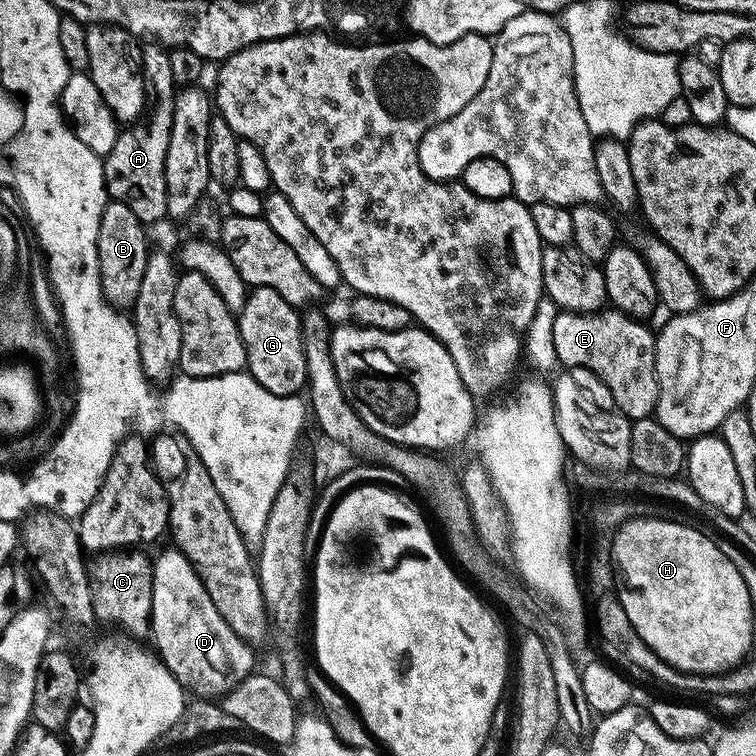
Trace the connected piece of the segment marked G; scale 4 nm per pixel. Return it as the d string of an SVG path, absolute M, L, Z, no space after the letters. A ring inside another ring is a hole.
M252 288L242 306L242 310L238 313L240 337L244 343L246 358L248 359L246 371L263 388L270 390L270 394L294 396L308 383L304 339L302 338L302 326L300 325L301 319L301 313L292 308L290 302L286 302L286 298L282 298L282 294L278 294L278 290L270 290L269 288Z

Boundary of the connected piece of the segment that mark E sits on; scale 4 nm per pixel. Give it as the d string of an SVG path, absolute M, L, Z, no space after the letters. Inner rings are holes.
M560 310L554 318L554 350L558 350L560 364L568 370L585 368L593 372L612 395L611 403L631 421L652 416L660 393L656 373L656 337L653 329L644 324L647 323L635 316L615 310Z

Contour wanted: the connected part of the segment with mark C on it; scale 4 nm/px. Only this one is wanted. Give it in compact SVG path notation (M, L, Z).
M106 554L90 568L94 614L101 625L113 624L128 636L147 637L152 619L152 560L136 554Z

